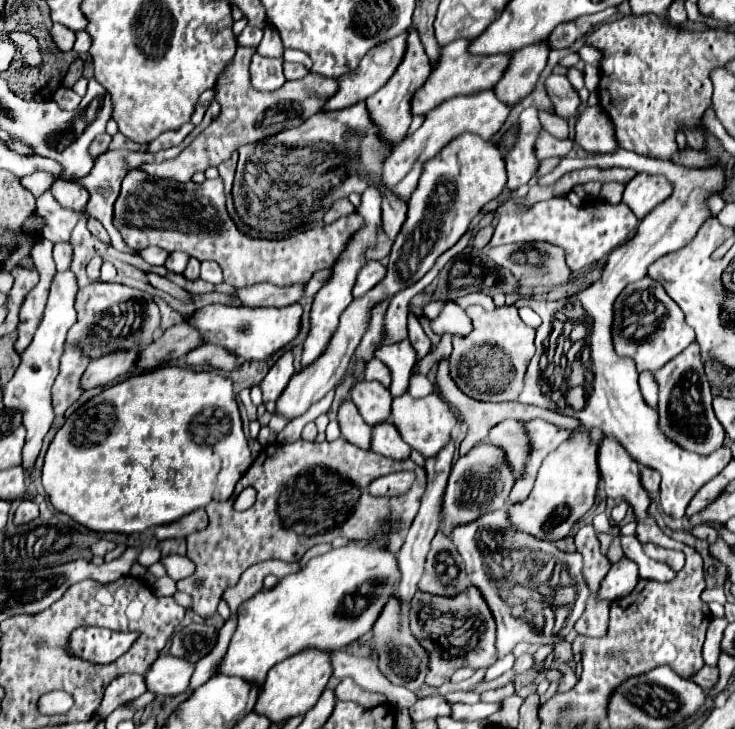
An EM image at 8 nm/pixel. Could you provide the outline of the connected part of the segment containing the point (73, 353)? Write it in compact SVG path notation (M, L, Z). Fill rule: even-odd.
M66 345L64 355L60 359L60 373L52 387L52 403L56 415L62 415L82 395L78 381L86 367L88 367L88 359L84 359L80 349Z

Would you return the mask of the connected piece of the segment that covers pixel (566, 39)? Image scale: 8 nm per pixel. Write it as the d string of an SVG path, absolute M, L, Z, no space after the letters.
M608 7L600 13L584 15L584 17L578 17L576 21L568 21L564 25L558 25L552 31L552 37L548 37L550 49L568 49L568 47L572 47L578 39L586 37L586 33L592 31L598 23L608 21L614 13L616 13L616 7Z

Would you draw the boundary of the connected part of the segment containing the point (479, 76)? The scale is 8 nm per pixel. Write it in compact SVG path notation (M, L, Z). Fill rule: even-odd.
M452 41L452 45L444 45L440 49L430 77L422 87L416 89L412 97L412 115L426 115L430 109L458 95L474 95L486 91L498 81L500 73L504 73L504 69L508 67L510 57L472 57L466 47L468 41Z

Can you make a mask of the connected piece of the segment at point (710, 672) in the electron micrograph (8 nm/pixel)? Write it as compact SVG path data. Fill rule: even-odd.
M702 667L702 671L696 675L696 677L692 677L698 685L702 685L702 689L708 693L714 685L716 685L716 681L718 681L718 669L716 667Z

